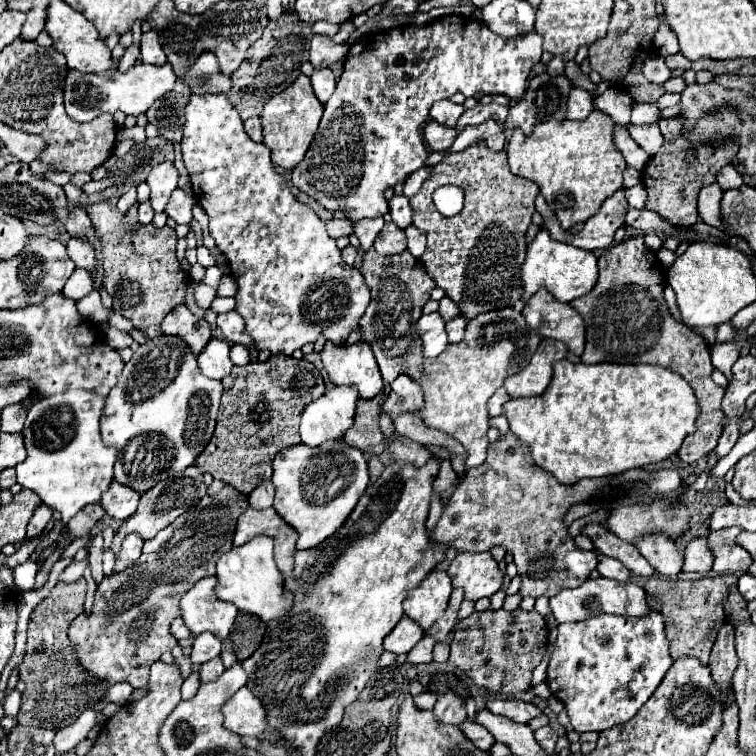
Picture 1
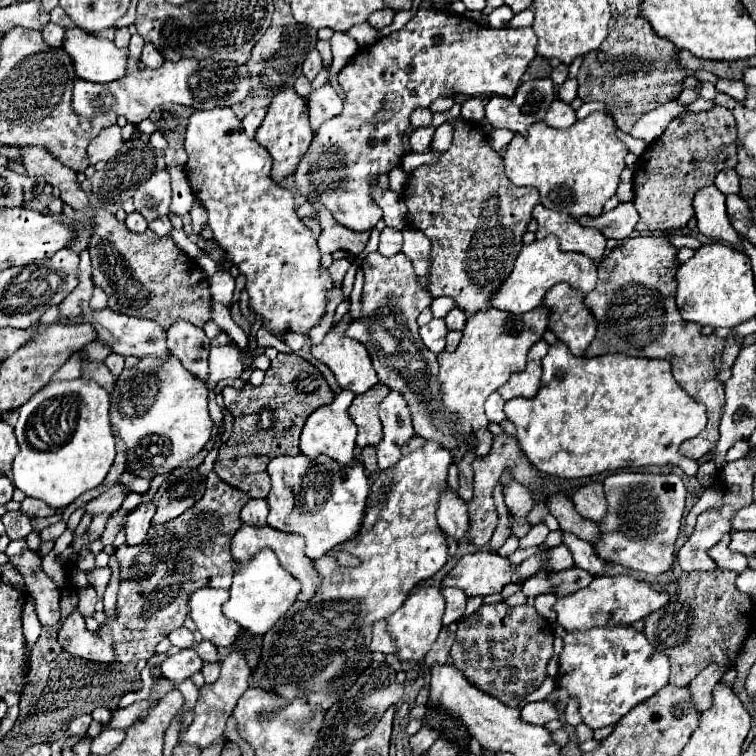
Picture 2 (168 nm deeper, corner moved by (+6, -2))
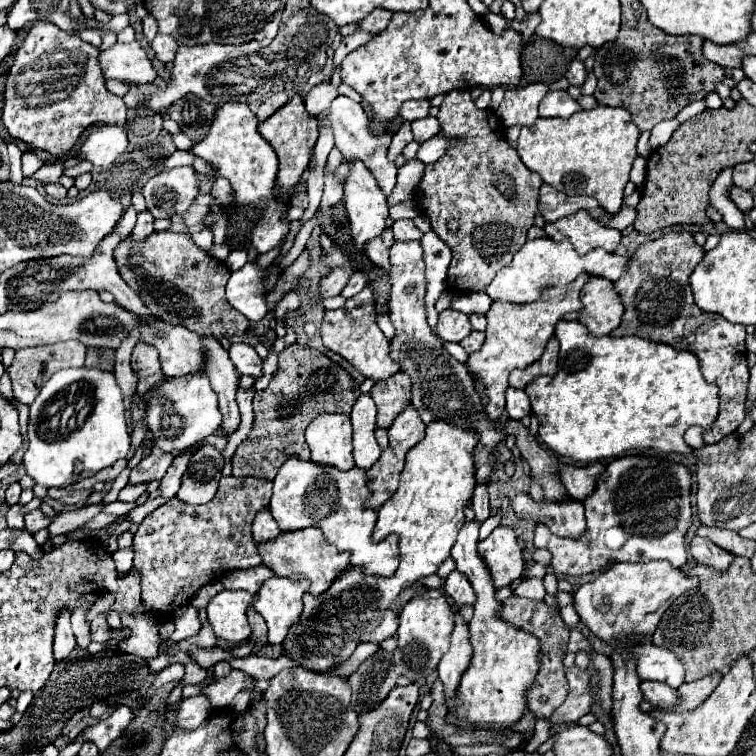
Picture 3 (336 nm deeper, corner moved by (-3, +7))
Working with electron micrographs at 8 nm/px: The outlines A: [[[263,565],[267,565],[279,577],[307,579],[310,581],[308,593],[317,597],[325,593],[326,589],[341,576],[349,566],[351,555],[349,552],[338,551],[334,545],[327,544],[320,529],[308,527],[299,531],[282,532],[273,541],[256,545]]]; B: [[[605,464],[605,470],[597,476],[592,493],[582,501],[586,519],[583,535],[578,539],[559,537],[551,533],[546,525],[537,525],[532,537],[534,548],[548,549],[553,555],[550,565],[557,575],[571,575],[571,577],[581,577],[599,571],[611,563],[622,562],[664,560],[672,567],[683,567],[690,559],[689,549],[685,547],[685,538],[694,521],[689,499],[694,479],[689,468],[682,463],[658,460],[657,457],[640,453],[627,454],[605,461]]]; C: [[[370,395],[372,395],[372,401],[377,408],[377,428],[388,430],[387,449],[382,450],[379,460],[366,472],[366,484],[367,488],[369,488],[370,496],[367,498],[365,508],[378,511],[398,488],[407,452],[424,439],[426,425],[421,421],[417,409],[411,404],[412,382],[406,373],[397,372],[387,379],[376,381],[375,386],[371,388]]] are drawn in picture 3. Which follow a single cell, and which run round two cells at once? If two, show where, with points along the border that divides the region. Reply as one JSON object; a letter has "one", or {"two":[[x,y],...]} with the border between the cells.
{"A":"one","B":"one","C":{"two":[[410,404],[392,421],[388,426],[388,430]]}}

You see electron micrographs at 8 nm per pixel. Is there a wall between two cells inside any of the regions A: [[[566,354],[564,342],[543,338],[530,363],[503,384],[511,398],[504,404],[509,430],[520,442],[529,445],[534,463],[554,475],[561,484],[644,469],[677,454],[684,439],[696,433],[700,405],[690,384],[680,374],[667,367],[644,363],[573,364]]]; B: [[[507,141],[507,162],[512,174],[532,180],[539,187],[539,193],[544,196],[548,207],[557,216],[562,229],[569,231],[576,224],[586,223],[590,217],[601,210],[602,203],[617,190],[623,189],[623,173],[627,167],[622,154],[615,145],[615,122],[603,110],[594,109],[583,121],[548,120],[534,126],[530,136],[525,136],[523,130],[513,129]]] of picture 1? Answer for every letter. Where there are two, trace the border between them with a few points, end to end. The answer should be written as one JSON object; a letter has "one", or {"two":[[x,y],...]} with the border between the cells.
{"A":{"two":[[565,358],[563,357],[552,365],[550,383],[542,393],[511,399]]},"B":"one"}

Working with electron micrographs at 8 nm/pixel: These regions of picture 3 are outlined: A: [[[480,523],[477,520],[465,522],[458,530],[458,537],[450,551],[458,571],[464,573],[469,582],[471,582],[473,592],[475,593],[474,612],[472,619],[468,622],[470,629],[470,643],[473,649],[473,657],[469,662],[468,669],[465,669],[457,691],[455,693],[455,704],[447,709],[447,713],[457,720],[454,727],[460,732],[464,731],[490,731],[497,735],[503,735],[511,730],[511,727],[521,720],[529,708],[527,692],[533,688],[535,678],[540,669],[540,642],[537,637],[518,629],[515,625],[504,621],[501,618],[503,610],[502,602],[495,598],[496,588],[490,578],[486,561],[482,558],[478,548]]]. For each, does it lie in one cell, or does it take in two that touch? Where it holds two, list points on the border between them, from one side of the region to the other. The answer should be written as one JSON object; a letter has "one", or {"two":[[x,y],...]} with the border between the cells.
{"A":"one"}

